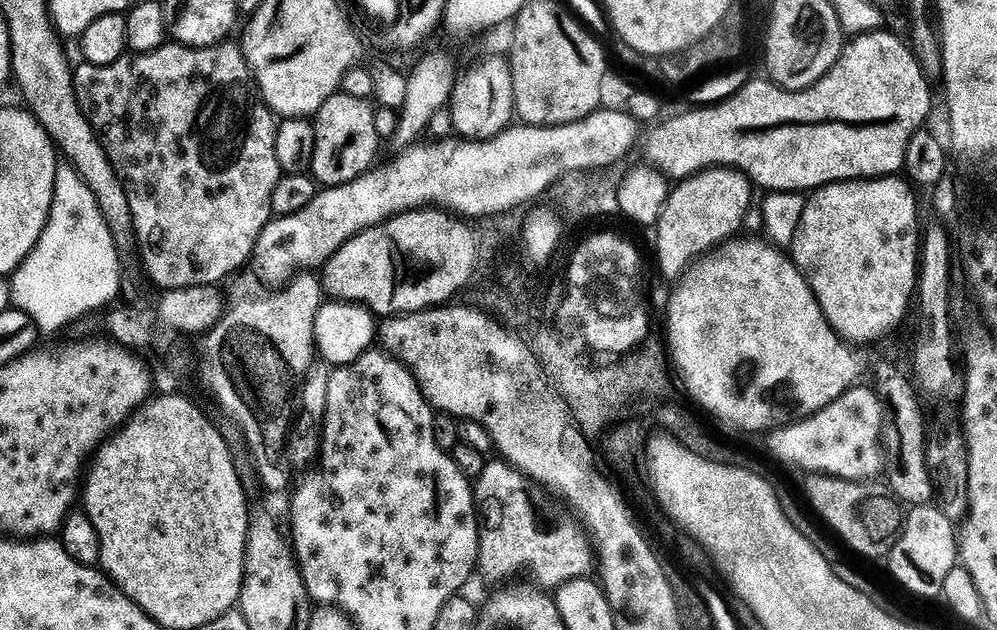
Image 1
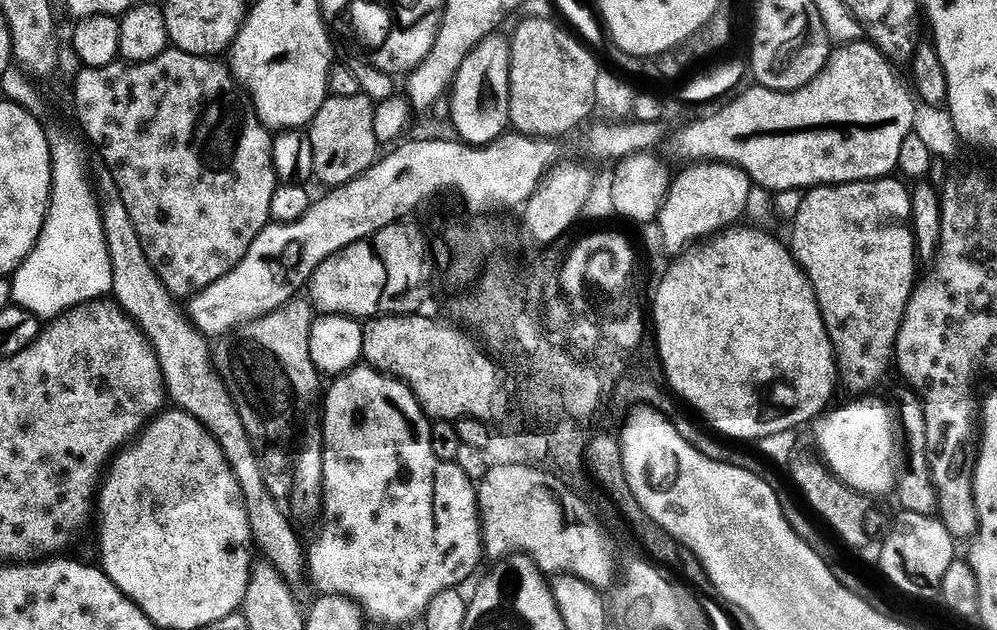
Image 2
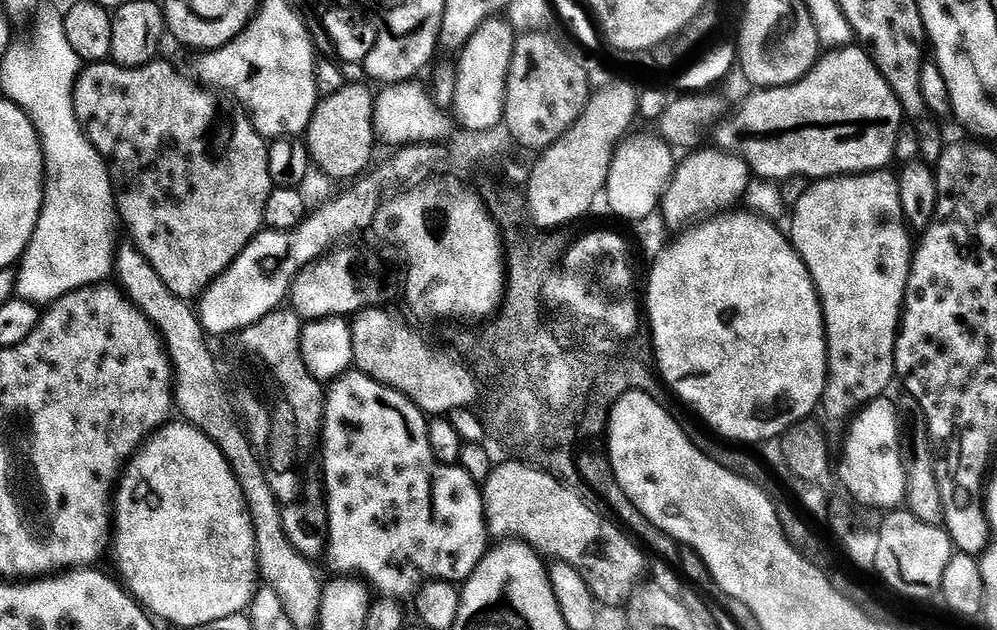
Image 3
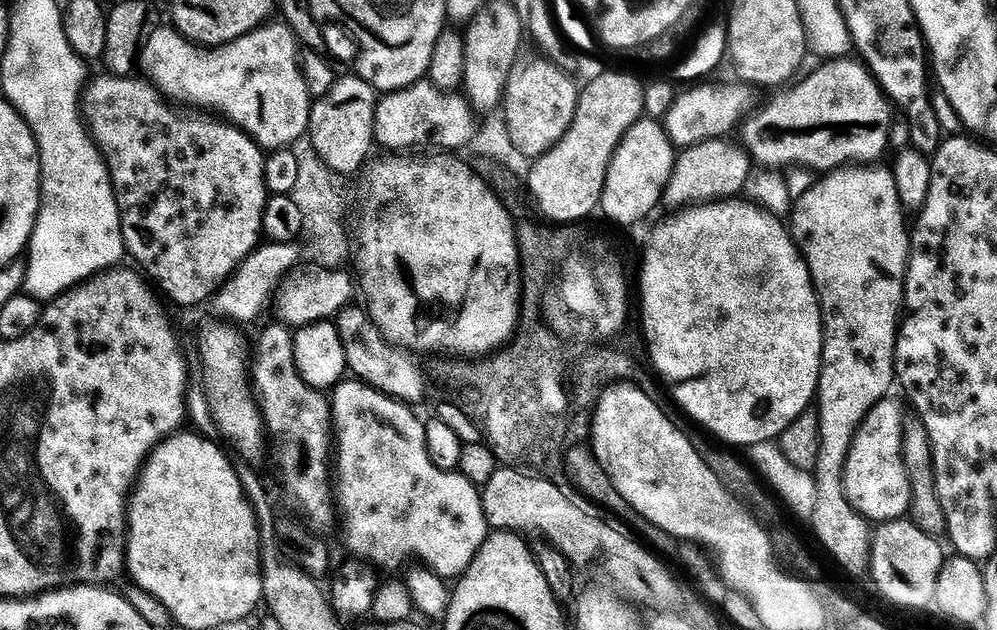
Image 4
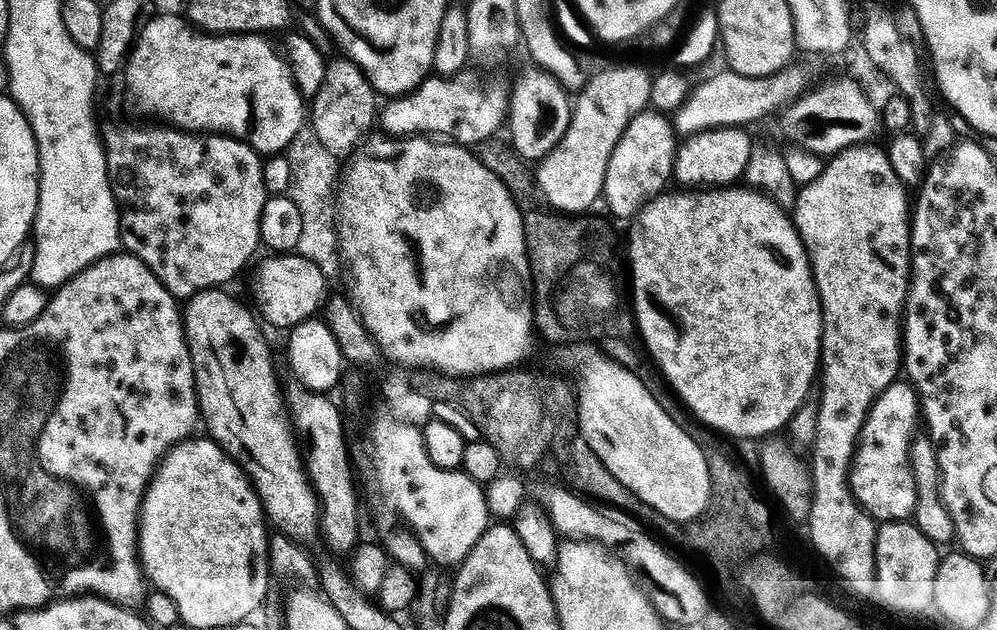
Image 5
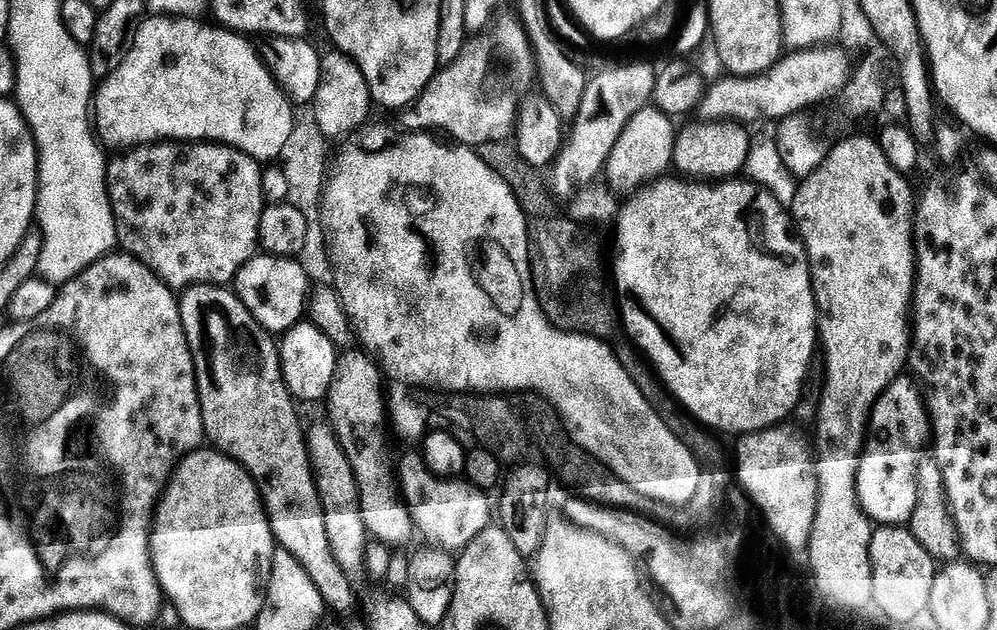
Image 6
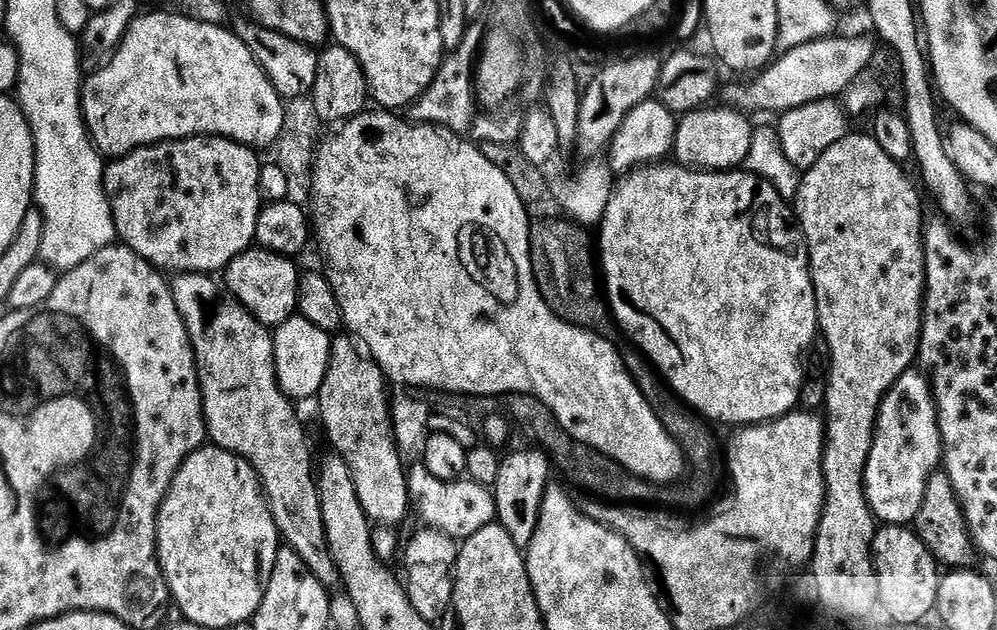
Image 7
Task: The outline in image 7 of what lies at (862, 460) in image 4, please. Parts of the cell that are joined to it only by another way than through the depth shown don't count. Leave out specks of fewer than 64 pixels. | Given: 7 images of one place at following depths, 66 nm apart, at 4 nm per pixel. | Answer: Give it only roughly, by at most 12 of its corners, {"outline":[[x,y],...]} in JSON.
{"outline":[[929,377],[880,401],[864,496],[877,521],[921,513],[943,448]]}

